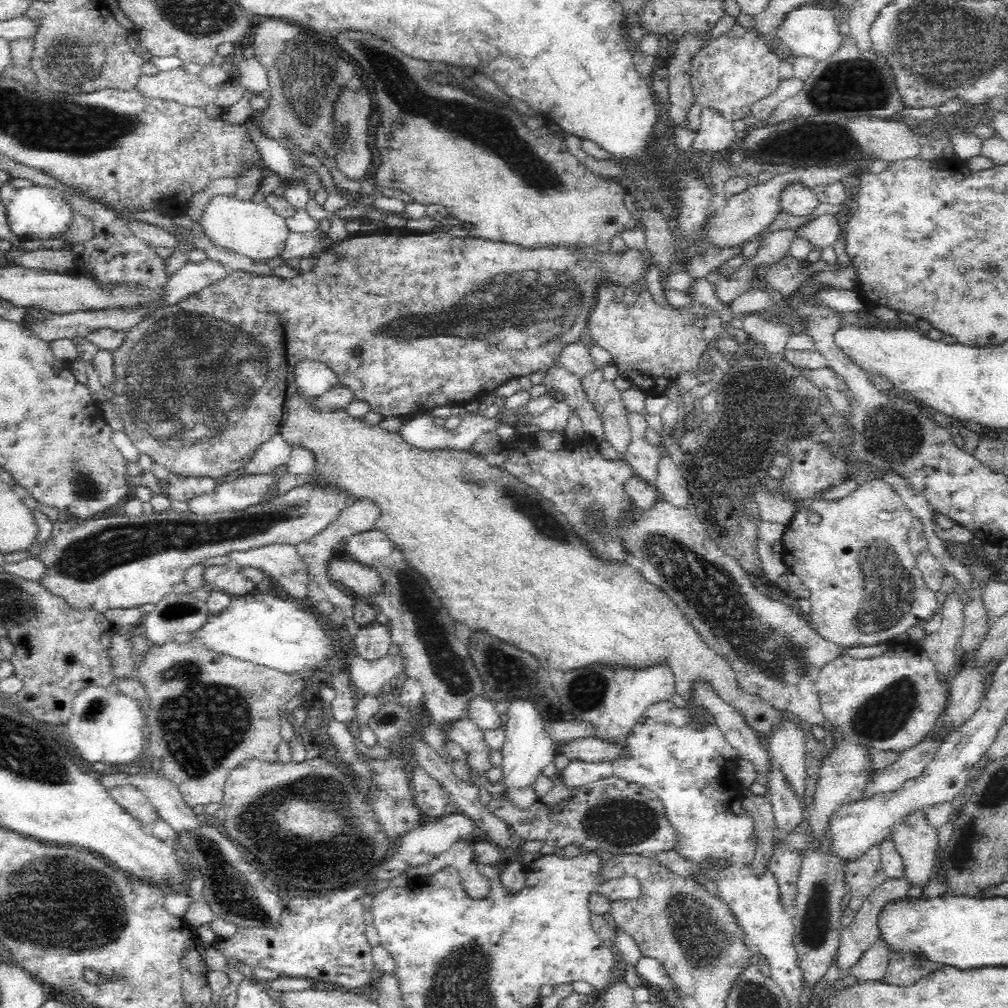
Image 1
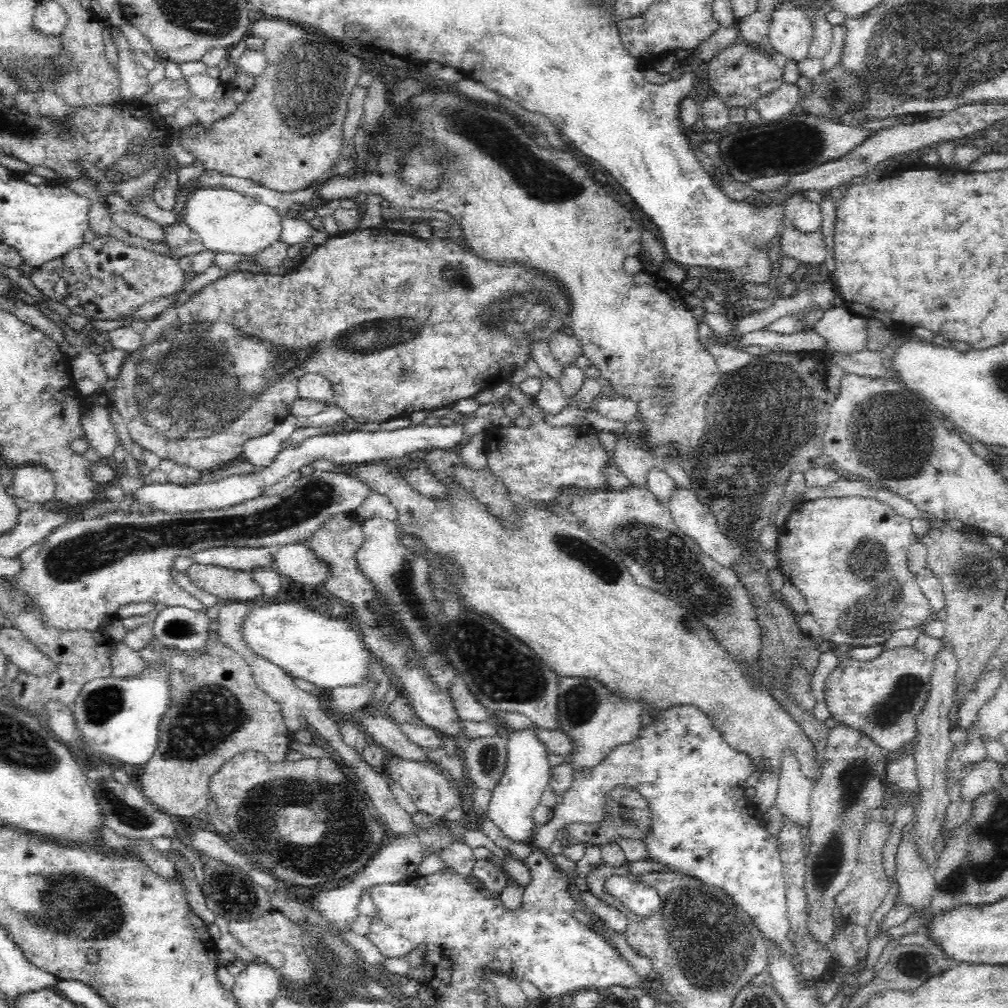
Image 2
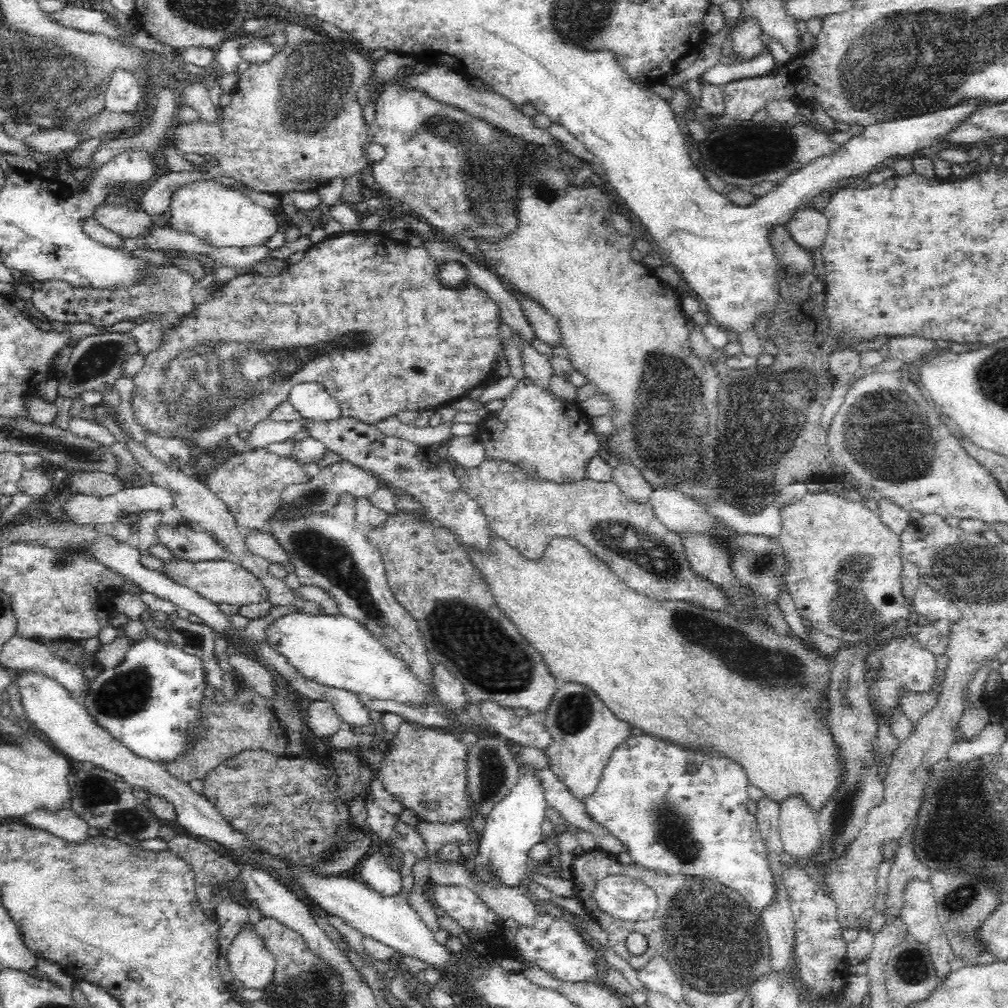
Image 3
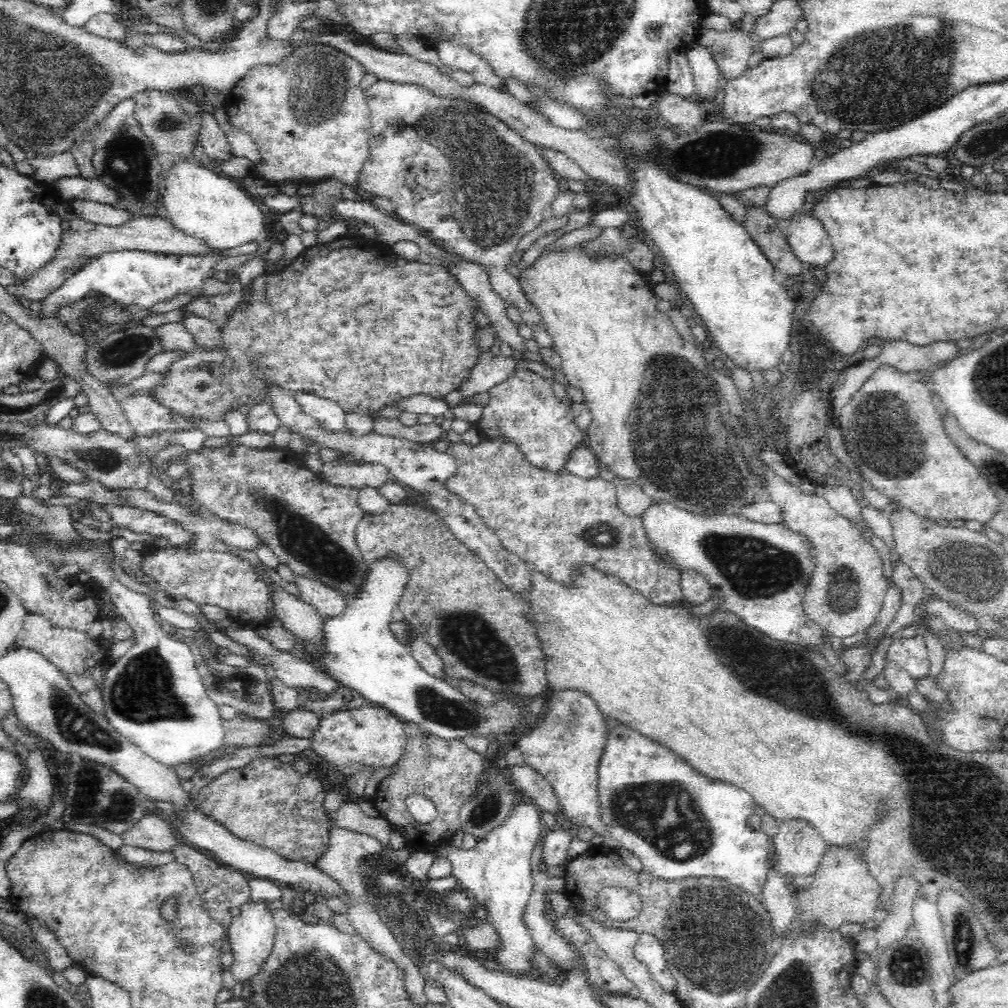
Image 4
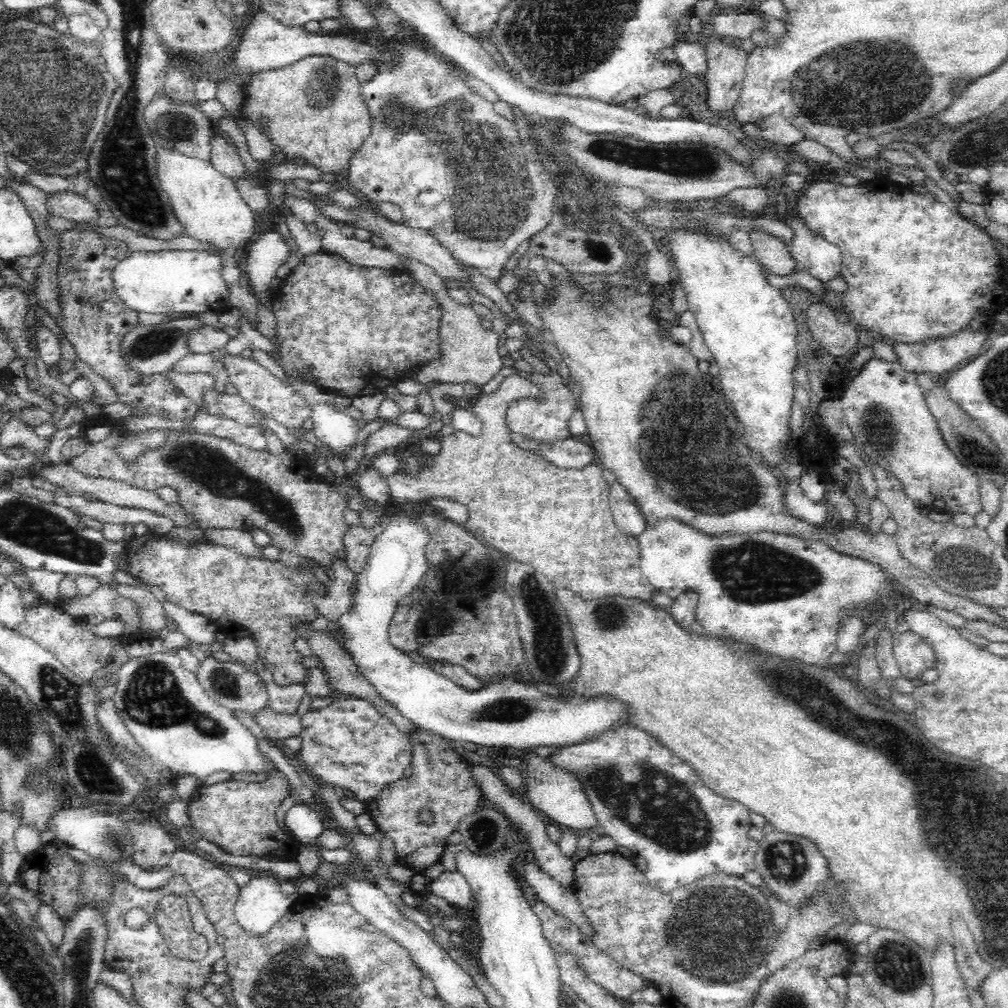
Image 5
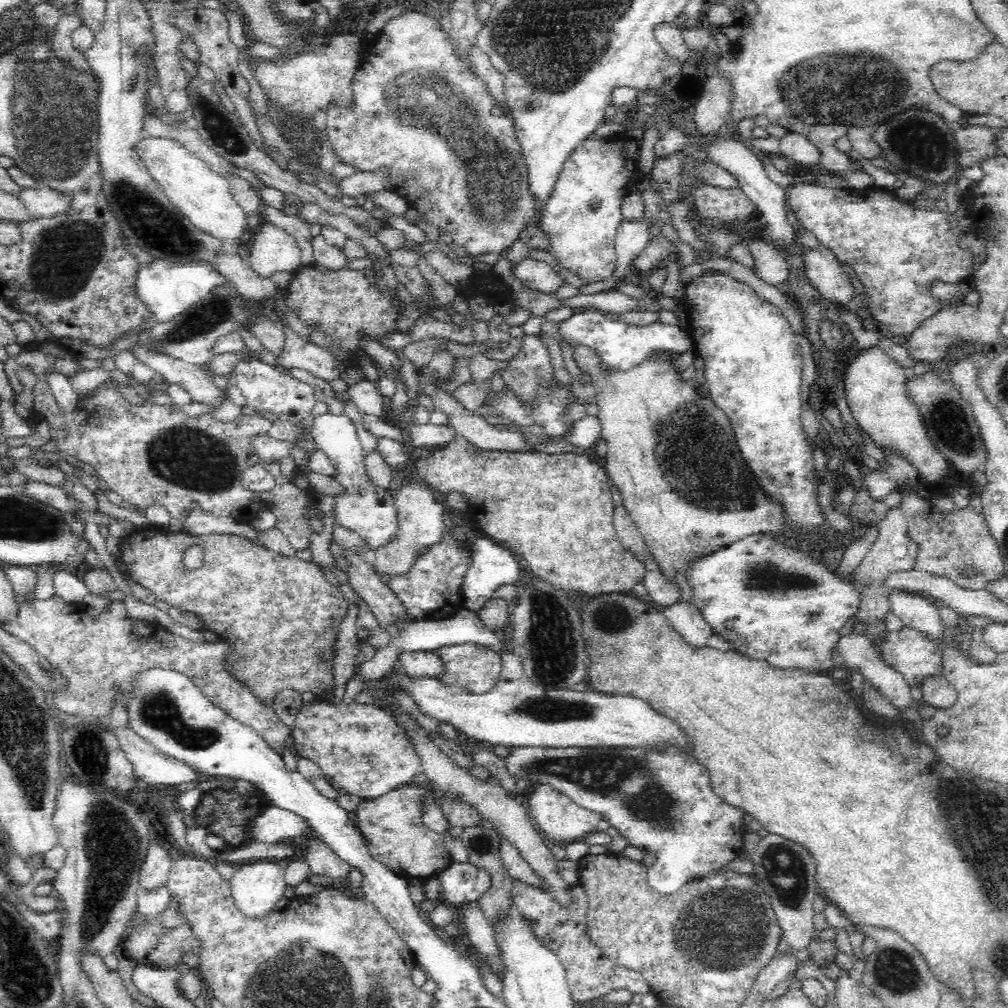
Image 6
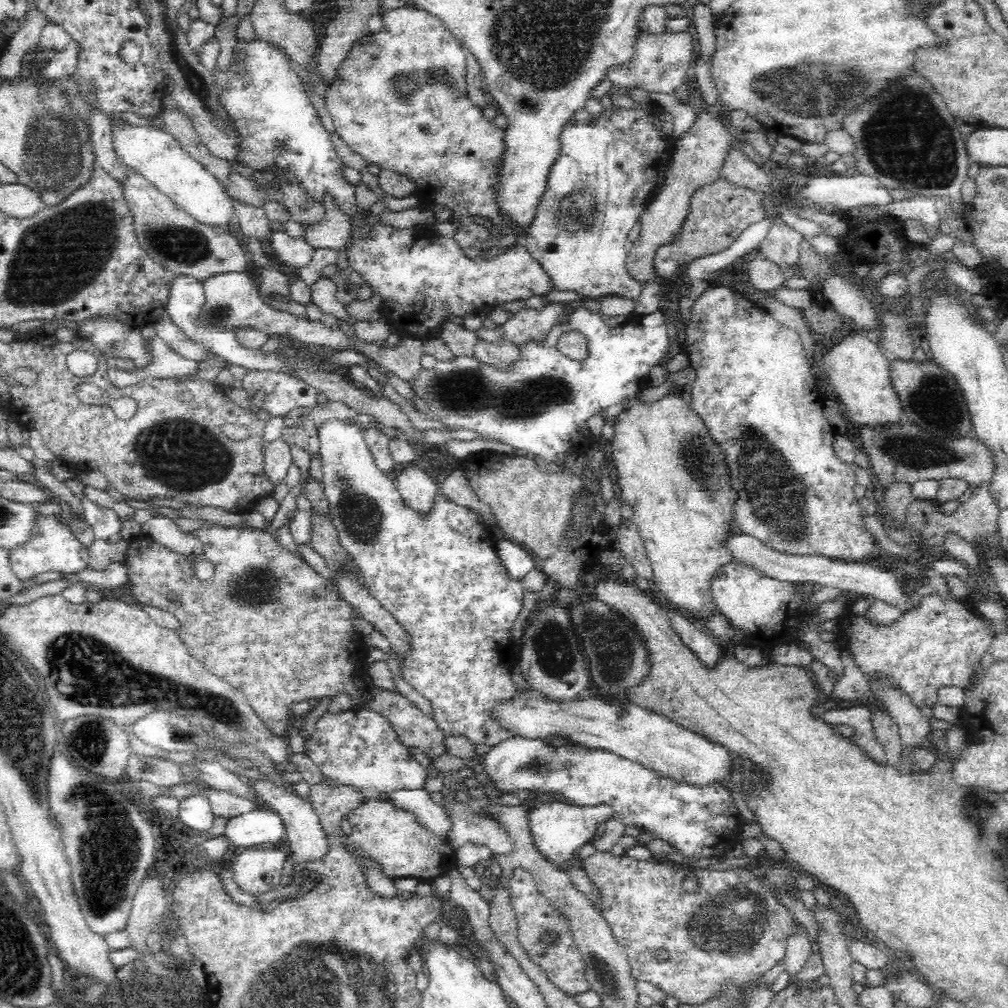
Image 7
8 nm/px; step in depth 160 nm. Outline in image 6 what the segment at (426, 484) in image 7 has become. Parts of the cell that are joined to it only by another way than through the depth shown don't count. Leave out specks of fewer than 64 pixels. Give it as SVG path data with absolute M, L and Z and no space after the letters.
M415 481L400 486L394 504L396 530L388 542L373 550L374 561L371 562L371 569L380 579L405 577L410 570L414 569L418 556L424 554L424 550L442 542L442 534L445 532L443 518L450 513L442 505L442 499L423 484Z

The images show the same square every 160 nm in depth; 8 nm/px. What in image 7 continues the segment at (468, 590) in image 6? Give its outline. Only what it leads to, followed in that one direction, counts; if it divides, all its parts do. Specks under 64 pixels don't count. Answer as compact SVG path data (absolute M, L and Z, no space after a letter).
M494 539L493 549L505 573L516 581L521 581L535 568L532 556L513 541Z

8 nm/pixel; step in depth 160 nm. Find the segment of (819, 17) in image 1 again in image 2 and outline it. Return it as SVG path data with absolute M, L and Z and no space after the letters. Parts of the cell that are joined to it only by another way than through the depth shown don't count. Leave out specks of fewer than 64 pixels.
M786 2L772 14L772 24L766 39L784 58L799 62L807 56L814 42L814 23L808 20L804 8Z

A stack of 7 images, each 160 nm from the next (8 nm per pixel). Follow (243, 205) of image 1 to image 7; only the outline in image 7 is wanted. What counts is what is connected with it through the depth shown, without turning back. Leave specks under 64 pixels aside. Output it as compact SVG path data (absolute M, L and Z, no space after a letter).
M122 123L112 128L116 157L138 170L155 188L170 197L182 211L194 220L210 227L225 228L235 214L233 200L223 184L201 162L185 152L166 131L150 126Z

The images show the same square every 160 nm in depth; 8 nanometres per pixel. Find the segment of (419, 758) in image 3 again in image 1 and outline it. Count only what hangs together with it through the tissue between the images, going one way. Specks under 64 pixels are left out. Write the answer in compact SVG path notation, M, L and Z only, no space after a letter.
M420 767L412 768L410 782L414 789L414 797L422 812L432 818L445 816L444 807L450 802L445 787L436 778Z

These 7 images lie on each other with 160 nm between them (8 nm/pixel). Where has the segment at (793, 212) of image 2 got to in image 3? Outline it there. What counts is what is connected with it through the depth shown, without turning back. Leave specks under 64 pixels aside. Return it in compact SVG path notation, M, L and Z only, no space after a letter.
M812 205L800 208L785 225L788 233L792 235L792 239L808 248L810 252L822 246L828 226L829 223L825 215Z

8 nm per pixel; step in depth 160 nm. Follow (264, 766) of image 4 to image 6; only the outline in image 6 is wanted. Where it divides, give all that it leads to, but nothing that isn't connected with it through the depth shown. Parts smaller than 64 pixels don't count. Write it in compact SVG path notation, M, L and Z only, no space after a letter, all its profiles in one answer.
M210 789L201 794L201 801L193 810L193 818L198 827L204 828L207 834L220 836L226 845L245 847L252 843L250 838L250 824L252 820L262 814L268 808L266 793L260 789L250 790L250 792L236 792L236 790Z

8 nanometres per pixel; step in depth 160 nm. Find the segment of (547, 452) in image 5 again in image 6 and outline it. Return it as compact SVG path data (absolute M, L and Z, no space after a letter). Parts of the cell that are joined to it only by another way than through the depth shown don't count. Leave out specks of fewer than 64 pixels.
M418 373L419 387L422 393L431 397L433 404L437 410L442 410L446 416L448 416L448 425L454 429L457 435L464 436L466 442L470 442L485 451L508 451L517 452L518 454L529 454L534 447L526 440L524 434L518 432L512 432L512 430L502 430L502 428L496 428L488 422L485 422L480 418L478 412L470 411L454 397L453 394L446 393L437 387L437 384L428 384L424 381L421 373Z

